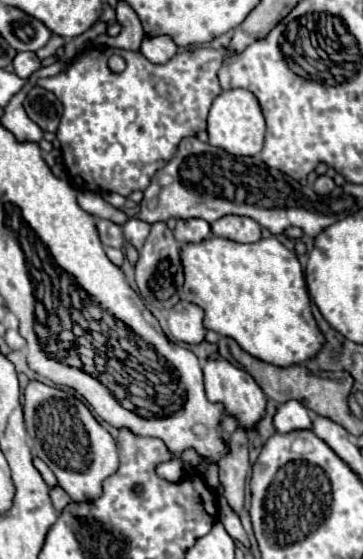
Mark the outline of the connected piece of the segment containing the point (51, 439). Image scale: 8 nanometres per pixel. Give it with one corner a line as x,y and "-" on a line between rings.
30,381
24,391
24,421
32,453
42,459
72,501
92,501
102,493
102,481
118,469
114,437
94,419
90,409
72,393

